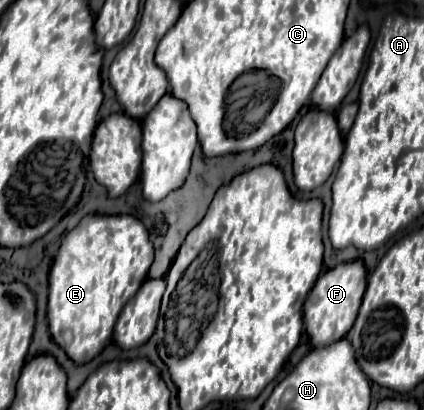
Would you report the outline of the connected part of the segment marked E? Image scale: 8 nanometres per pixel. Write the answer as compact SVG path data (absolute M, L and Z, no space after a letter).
M90 213L62 237L56 259L48 273L48 323L54 341L68 353L74 363L94 359L108 343L118 313L126 301L144 283L154 259L154 245L146 227L132 215L96 215Z

